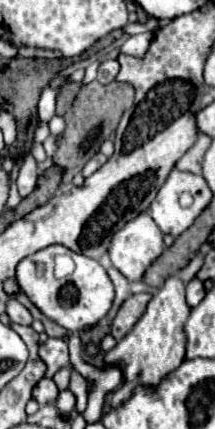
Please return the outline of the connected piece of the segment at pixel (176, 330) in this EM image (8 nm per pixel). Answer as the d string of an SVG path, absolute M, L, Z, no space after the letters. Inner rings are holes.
M169 277L165 285L153 295L153 299L147 305L147 311L137 321L137 325L111 351L103 355L105 365L115 365L123 373L121 387L109 395L109 405L113 409L129 401L139 385L155 389L171 371L175 371L183 363L187 345L183 325L189 317L189 311L191 309L185 303L185 285L179 277Z

